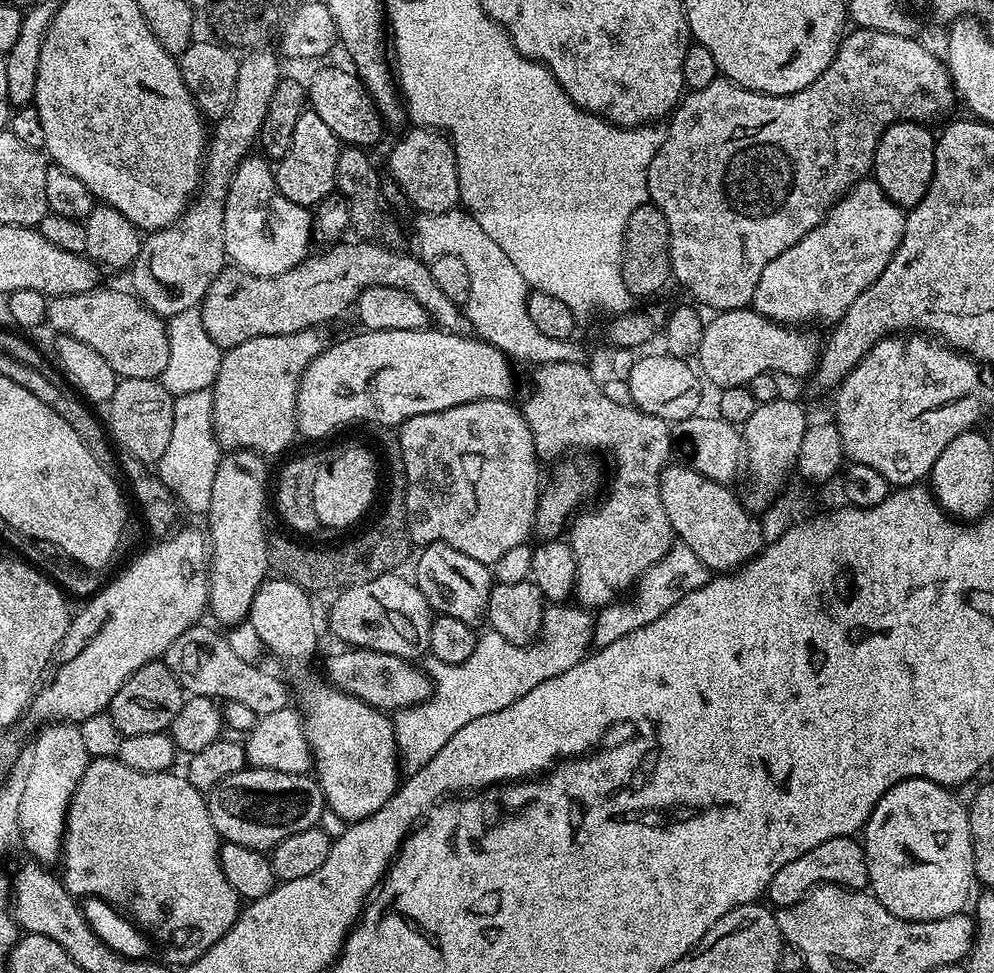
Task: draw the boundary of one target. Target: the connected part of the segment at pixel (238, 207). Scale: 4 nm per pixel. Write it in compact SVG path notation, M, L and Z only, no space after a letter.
M250 154L238 166L226 198L224 251L227 259L235 267L255 276L286 274L286 270L298 266L309 255L308 243L312 244L314 240L312 219L313 213L309 209L302 207L298 202L290 202L290 198L286 198L276 189L276 173L270 167L269 161L263 155Z

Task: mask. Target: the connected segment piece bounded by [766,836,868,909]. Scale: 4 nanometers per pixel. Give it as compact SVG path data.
M856 836L830 838L822 842L822 846L814 846L814 850L806 850L806 854L794 858L794 862L786 862L786 866L782 866L778 874L770 878L766 900L769 905L782 909L798 902L810 889L820 884L838 884L842 888L853 890L868 888L866 854L863 843Z

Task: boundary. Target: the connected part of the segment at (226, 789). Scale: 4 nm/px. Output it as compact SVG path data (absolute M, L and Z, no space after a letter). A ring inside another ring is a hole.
M245 766L238 774L228 776L217 788L207 793L210 818L221 841L271 850L282 838L298 834L298 830L315 828L326 811L320 785L308 774L282 774Z

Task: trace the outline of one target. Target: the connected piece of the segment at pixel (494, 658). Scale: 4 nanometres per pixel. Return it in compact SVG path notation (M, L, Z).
M552 602L544 610L542 639L529 647L514 646L514 642L506 642L502 634L488 630L485 636L483 633L477 639L474 654L470 654L466 662L447 664L425 659L422 667L432 680L432 696L421 704L399 709L391 717L401 773L405 777L418 774L418 770L422 770L422 766L426 766L426 762L430 762L430 758L434 758L462 726L474 722L474 718L494 714L494 710L506 710L506 706L518 702L522 694L530 694L534 686L542 686L546 678L554 678L562 674L562 670L578 666L593 647L595 621L595 615L589 609L568 602Z

